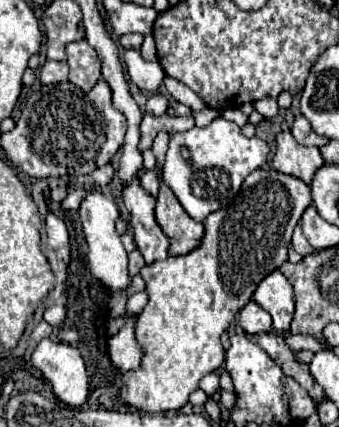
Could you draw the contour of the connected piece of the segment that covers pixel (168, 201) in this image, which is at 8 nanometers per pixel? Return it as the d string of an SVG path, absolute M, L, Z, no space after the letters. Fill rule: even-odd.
M161 182L159 194L157 194L157 206L155 206L155 218L163 232L167 234L171 248L171 256L181 256L191 250L195 250L201 244L201 238L205 234L205 228L201 222L195 222L179 204L179 200L173 196L171 188Z

